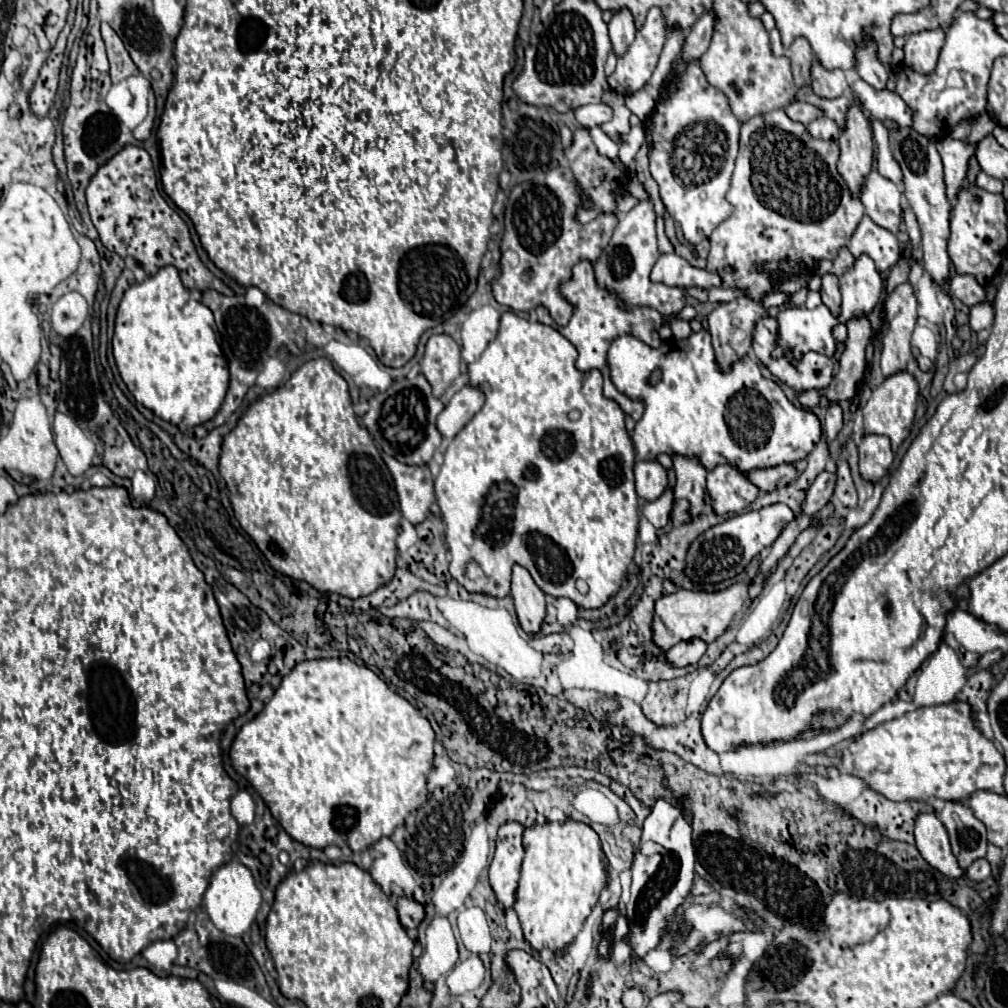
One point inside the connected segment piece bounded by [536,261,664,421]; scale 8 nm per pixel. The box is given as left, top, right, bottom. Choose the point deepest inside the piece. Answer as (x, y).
(599, 317)

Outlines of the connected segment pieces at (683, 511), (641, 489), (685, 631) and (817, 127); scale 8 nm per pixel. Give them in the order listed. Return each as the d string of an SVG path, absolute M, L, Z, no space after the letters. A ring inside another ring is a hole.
M684 499L674 501L672 521L676 521L676 523L684 523L684 521L688 521L688 519L690 519L690 515L688 515L688 507L690 507L690 503L686 503Z
M636 461L636 493L644 501L658 499L668 485L666 469L658 461Z
M740 581L722 591L678 589L672 595L664 595L662 599L656 601L656 615L654 615L654 625L652 625L654 643L662 651L668 651L676 643L690 641L694 637L704 639L706 643L712 643L728 629L732 617L744 607L748 599L748 587L750 587L750 581Z
M818 117L808 125L808 131L814 139L838 139L840 129L830 117Z

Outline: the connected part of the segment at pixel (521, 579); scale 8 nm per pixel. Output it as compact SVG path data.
M514 565L514 569L512 569L510 595L514 599L514 607L516 607L520 627L528 635L536 635L544 623L544 617L546 617L544 593L534 583L530 573L520 565Z

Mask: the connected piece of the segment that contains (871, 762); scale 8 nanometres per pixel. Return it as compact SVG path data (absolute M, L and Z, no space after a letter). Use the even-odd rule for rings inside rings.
M952 701L934 707L918 707L904 717L892 719L864 733L860 741L852 741L852 745L842 751L840 771L864 779L868 787L882 791L882 795L892 801L928 801L930 797L938 797L944 801L964 801L980 789L1004 795L1002 781L1006 773L1006 761L996 745L986 739L982 731L974 725L972 707L962 701Z

